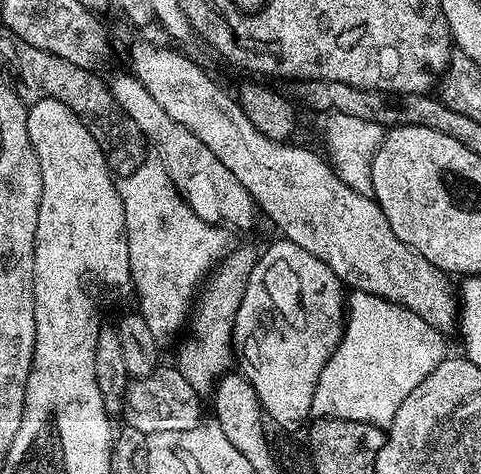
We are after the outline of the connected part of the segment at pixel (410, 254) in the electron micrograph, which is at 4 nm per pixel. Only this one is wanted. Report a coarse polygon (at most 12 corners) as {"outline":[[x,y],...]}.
{"outline":[[135,44],[132,75],[346,288],[436,331],[450,276],[376,199],[272,139],[195,60]]}

